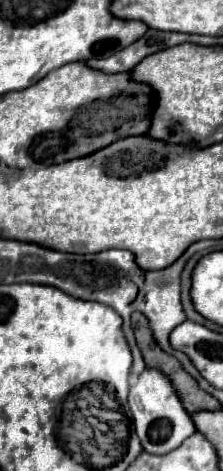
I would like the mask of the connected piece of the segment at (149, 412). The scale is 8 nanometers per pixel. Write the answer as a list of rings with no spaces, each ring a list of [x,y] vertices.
[[[147,367],[139,375],[135,387],[131,387],[131,391],[129,391],[129,407],[133,413],[133,421],[135,421],[135,431],[147,453],[155,453],[155,455],[169,453],[169,451],[177,449],[185,439],[189,439],[197,431],[175,385],[159,369]]]

